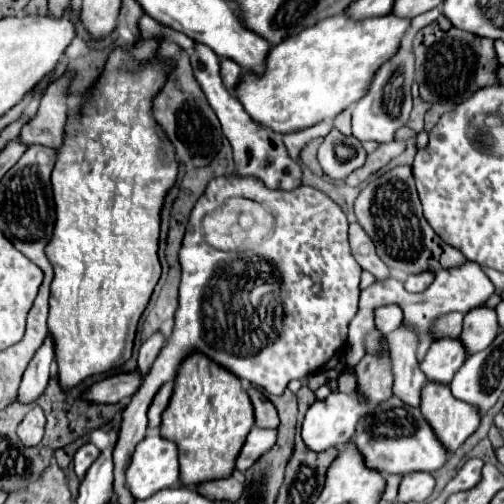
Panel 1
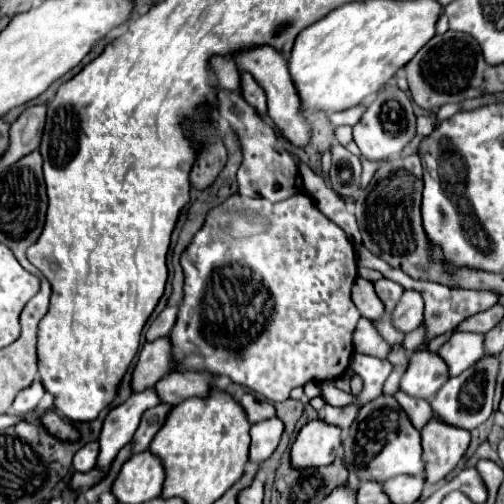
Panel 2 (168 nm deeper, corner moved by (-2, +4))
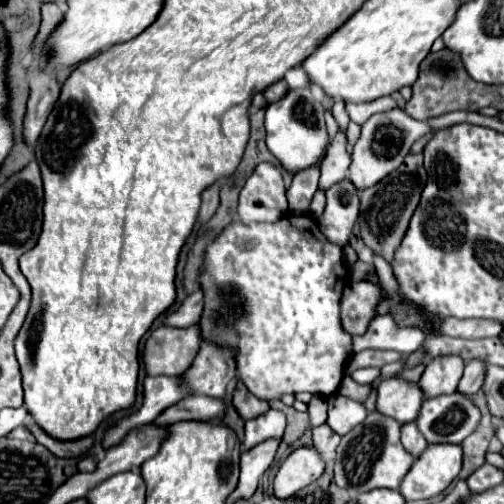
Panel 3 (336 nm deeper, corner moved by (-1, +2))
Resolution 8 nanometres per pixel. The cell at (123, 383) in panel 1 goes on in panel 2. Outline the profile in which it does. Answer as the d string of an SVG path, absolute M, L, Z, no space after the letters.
M161 338L155 340L153 344L145 344L141 350L141 360L137 360L133 370L131 390L143 392L145 388L151 388L157 380L161 380L171 370L173 364L171 364L169 338Z

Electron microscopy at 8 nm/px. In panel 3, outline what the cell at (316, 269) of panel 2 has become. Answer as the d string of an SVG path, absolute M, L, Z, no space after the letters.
M286 216L280 222L274 222L272 226L240 226L240 222L232 222L208 246L200 278L202 278L202 290L204 290L204 314L200 320L202 340L214 340L218 344L228 344L238 348L236 364L238 364L240 380L252 394L264 400L272 400L274 396L282 396L282 394L298 394L298 392L310 392L314 396L318 394L324 398L330 398L332 394L336 394L340 380L344 376L344 366L352 354L352 336L340 330L340 294L348 282L348 266L342 262L340 246L330 246L330 242L326 242L324 234L320 234L318 224L310 216Z

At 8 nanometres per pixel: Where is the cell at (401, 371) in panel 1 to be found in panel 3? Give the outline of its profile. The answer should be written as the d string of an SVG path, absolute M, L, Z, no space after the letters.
M416 422L402 426L402 442L404 442L404 448L414 456L414 460L428 448L424 438L420 438L420 434L416 430Z

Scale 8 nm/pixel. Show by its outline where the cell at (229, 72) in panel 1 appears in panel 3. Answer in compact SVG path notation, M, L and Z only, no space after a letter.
M280 80L280 82L272 84L272 86L268 86L268 88L264 90L264 96L266 96L268 102L276 102L276 100L280 100L288 90L290 90L288 84L286 84L284 80Z

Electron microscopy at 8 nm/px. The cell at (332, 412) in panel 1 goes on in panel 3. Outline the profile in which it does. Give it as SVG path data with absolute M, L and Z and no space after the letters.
M298 448L278 468L272 486L274 496L280 500L288 500L298 490L318 480L322 472L324 472L324 460L312 448Z

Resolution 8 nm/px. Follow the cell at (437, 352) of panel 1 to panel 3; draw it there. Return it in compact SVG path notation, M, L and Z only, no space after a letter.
M386 380L376 388L376 412L394 418L398 424L412 422L422 406L422 394L418 384L406 380Z

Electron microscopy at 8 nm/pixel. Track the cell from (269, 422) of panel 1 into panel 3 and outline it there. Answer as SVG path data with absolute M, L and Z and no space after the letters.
M236 382L234 396L232 396L232 404L234 404L234 408L238 410L238 414L240 414L244 420L256 418L258 414L262 414L264 410L270 408L270 402L268 402L268 400L256 398L242 382Z

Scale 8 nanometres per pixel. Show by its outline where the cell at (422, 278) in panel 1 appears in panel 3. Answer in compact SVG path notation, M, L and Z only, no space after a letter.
M390 314L378 316L370 322L368 330L362 336L352 338L352 350L396 350L400 354L412 354L424 342L424 334L420 330L396 330Z

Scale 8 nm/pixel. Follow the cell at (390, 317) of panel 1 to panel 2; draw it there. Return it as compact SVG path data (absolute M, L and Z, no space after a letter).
M357 278L353 286L353 302L359 308L361 316L369 318L371 322L377 322L385 314L385 306L374 290L374 285L365 278Z

